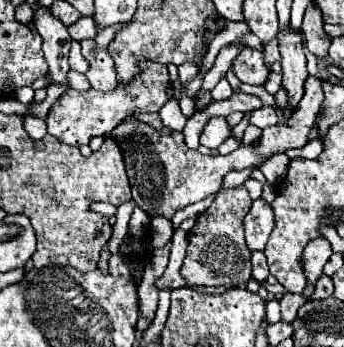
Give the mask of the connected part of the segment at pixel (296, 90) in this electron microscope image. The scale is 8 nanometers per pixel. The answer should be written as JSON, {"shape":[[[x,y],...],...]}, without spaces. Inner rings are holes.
{"shape":[[[289,24],[287,30],[277,34],[277,40],[279,40],[279,52],[283,64],[283,86],[289,92],[291,108],[297,108],[303,96],[303,84],[309,76],[305,50],[303,50],[303,36],[299,30],[291,30]]]}

